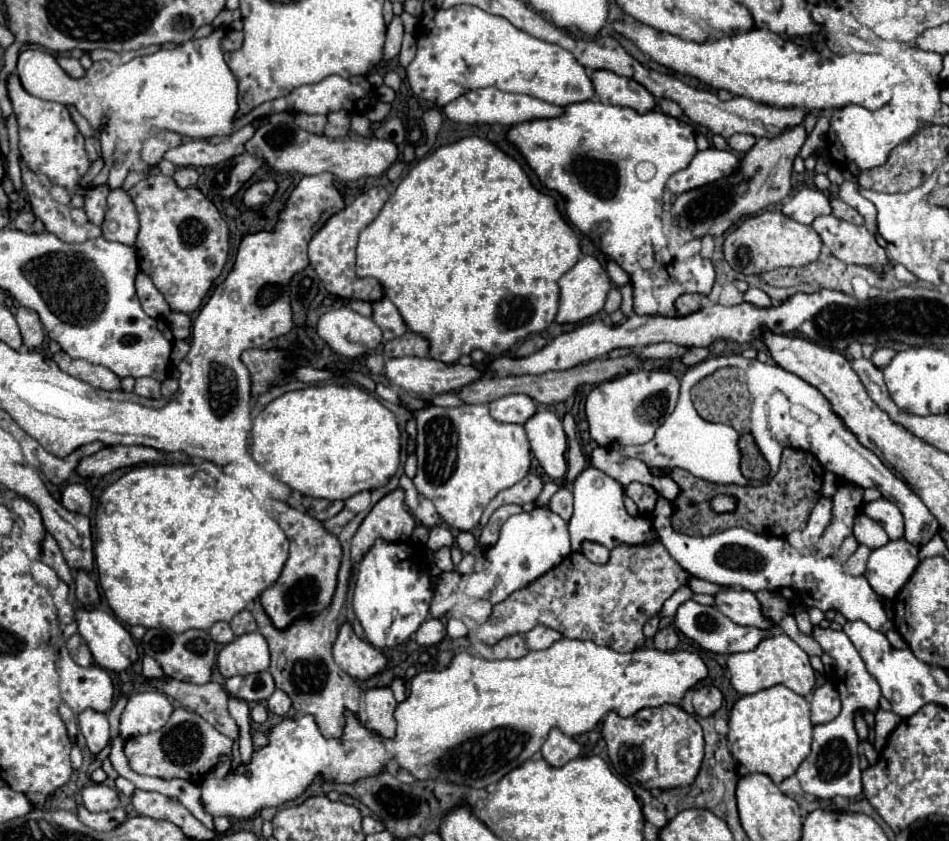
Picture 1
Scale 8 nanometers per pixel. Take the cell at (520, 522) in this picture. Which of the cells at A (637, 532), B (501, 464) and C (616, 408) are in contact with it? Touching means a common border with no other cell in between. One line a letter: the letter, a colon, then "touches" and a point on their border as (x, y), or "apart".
A: touches (569, 537)
B: apart
C: apart

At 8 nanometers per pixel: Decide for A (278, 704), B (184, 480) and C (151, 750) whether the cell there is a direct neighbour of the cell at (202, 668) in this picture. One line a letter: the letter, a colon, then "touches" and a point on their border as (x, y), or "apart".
A: apart
B: touches (177, 632)
C: apart

